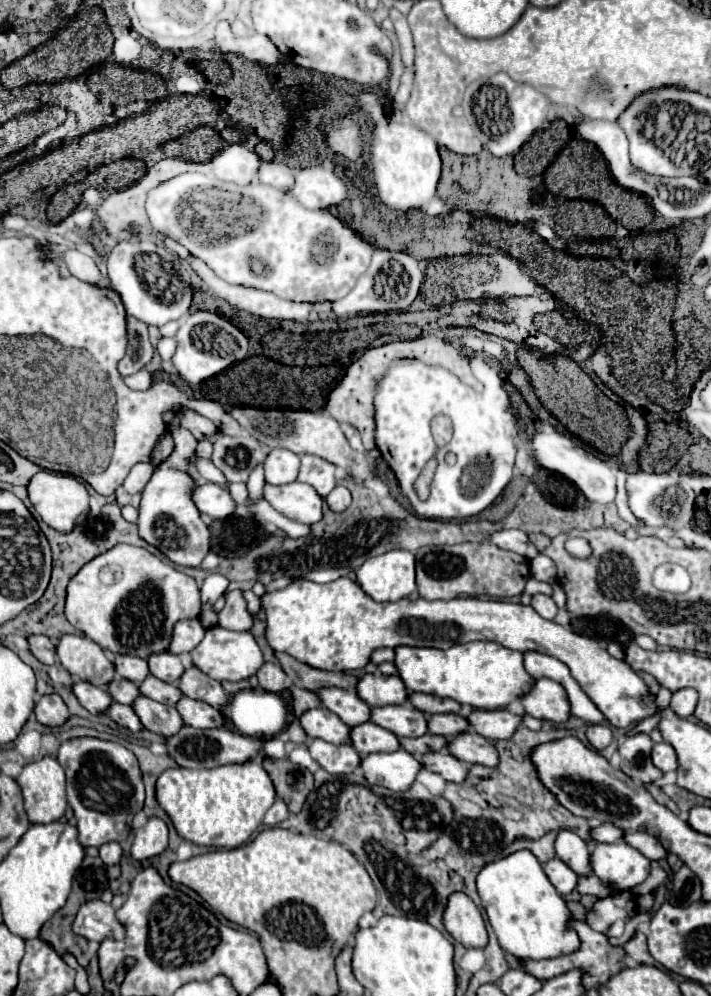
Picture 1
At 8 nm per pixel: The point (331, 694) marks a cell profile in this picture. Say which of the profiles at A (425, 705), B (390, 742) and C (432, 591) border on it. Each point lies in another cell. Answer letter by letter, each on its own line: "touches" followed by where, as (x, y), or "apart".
A: apart
B: touches (360, 723)
C: apart

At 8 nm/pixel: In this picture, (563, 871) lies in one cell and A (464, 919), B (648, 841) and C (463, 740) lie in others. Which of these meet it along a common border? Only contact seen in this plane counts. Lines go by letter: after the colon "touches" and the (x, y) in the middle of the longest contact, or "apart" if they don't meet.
A: apart
B: apart
C: apart

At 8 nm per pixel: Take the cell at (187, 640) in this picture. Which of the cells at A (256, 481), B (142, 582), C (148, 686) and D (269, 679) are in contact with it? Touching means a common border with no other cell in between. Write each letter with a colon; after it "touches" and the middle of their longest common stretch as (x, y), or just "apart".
A: apart
B: touches (173, 629)
C: apart
D: apart

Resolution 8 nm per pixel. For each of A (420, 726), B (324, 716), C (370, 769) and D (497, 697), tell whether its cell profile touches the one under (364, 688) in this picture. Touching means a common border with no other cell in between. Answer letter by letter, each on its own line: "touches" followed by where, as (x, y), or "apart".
A: touches (390, 705)
B: apart
C: apart
D: touches (403, 682)

